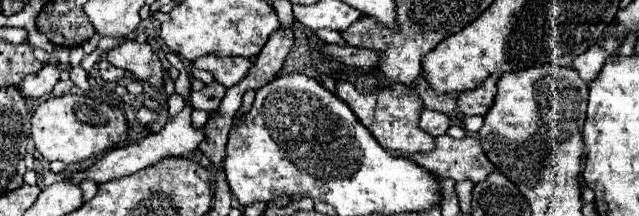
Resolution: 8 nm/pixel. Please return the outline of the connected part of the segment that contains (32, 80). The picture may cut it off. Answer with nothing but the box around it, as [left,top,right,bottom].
[17,64,61,98]

